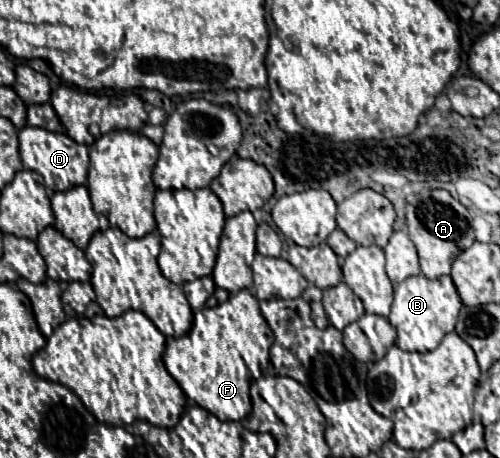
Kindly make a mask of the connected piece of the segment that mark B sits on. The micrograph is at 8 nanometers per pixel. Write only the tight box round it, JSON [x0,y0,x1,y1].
[390,276,462,352]

